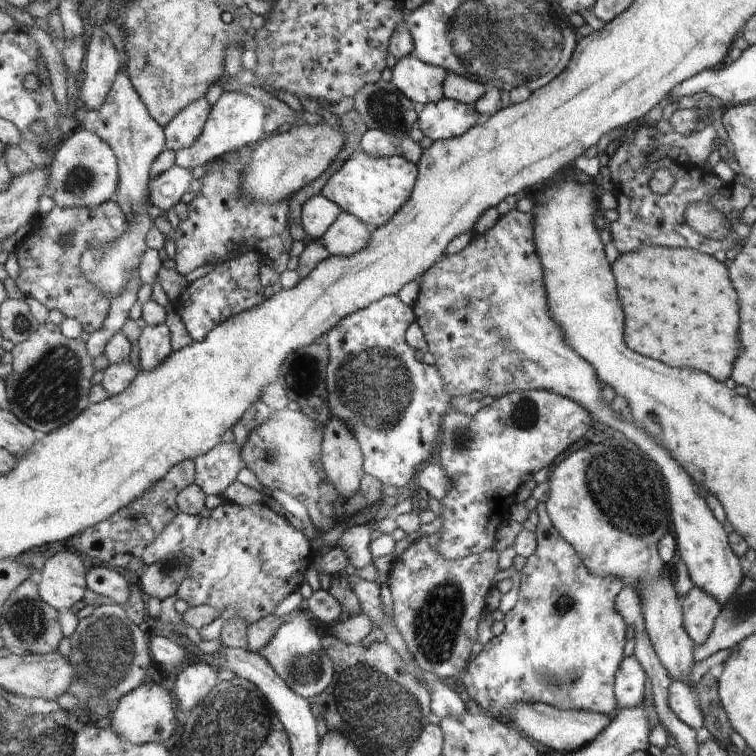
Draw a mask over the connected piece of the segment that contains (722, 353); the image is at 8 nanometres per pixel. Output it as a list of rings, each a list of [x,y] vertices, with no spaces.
[[[656,245],[644,246],[641,250],[630,251],[622,253],[613,263],[614,276],[617,277],[618,288],[621,301],[625,306],[626,315],[626,344],[630,344],[630,348],[634,348],[634,352],[642,352],[642,356],[650,356],[650,358],[656,358],[664,362],[664,364],[671,367],[678,368],[698,368],[702,372],[709,373],[711,377],[716,380],[726,381],[731,377],[731,370],[734,364],[734,359],[738,354],[739,340],[738,340],[738,327],[740,324],[739,304],[738,297],[732,282],[730,282],[730,276],[728,276],[728,270],[724,266],[724,262],[720,264],[714,255],[707,255],[706,253],[687,249],[684,247],[659,247]]]

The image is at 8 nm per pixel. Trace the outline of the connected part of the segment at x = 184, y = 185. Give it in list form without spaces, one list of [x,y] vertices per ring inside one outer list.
[[[176,164],[171,166],[161,175],[149,180],[148,204],[160,208],[166,214],[170,208],[181,202],[181,196],[189,192],[192,180],[190,169]]]

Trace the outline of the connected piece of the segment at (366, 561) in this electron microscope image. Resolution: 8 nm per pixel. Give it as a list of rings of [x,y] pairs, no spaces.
[[[368,524],[347,527],[337,542],[336,546],[344,550],[349,564],[356,569],[364,568],[374,561],[370,550],[370,538],[372,538],[370,530]]]

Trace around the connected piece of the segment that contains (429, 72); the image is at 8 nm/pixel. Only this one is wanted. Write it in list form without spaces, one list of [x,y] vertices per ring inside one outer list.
[[[410,53],[398,59],[391,70],[391,81],[398,92],[406,95],[412,102],[425,106],[437,103],[444,97],[443,82],[448,74],[444,67],[422,62]]]

